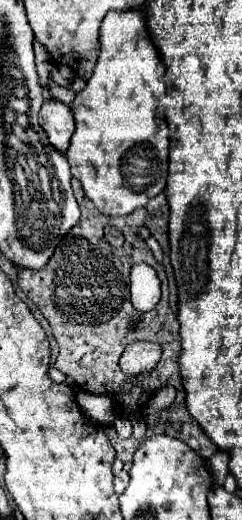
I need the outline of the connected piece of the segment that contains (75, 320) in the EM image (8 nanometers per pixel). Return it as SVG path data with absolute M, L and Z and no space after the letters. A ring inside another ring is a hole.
M72 179L74 197L80 203L82 217L76 227L70 229L70 233L64 237L64 241L54 251L50 263L40 271L20 269L18 271L18 285L28 295L28 299L40 309L44 319L50 323L50 329L54 333L54 339L60 345L60 355L54 363L58 371L68 375L80 389L102 395L112 393L114 397L114 413L118 417L142 417L144 407L150 403L154 393L160 389L160 385L172 385L176 389L176 399L172 403L172 437L184 441L190 449L194 449L202 459L210 459L218 449L216 445L206 437L206 433L198 427L198 423L190 417L186 403L184 403L184 389L180 383L178 373L178 353L180 353L180 339L178 339L178 319L168 307L168 287L166 287L166 273L162 265L154 259L152 251L146 247L144 239L140 239L136 233L144 225L146 209L136 209L132 215L128 215L128 225L124 225L124 245L120 249L114 249L104 239L104 225L116 223L116 219L110 219L102 215L92 201L84 195L80 183ZM134 263L148 263L156 269L160 281L162 281L162 299L158 305L148 313L138 313L130 303L130 267ZM138 319L140 331L130 331L130 321ZM136 341L156 341L162 345L162 359L158 367L144 375L142 379L128 381L124 373L118 367L120 353L126 345Z

